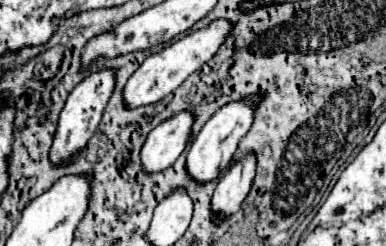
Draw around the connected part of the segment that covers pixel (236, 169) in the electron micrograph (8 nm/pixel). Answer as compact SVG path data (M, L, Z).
M256 153L244 155L240 161L234 161L230 169L220 177L220 183L212 197L212 209L218 217L232 215L240 209L246 199L252 181L256 175Z

